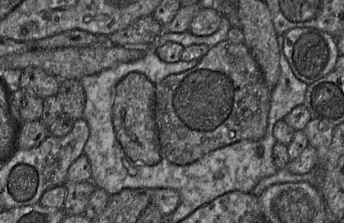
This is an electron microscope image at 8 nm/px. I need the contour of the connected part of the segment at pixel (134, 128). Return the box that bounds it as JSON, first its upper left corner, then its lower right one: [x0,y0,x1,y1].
[112,72,162,166]

